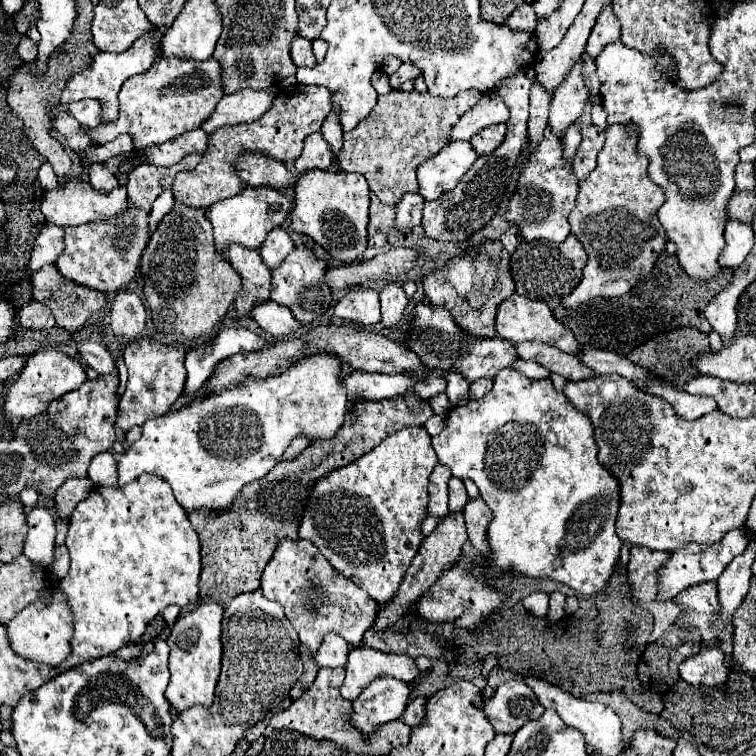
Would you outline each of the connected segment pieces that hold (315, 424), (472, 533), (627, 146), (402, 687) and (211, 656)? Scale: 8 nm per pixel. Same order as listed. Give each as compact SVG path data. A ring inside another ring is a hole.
M325 352L311 354L301 358L301 362L293 364L291 368L287 368L277 376L265 380L245 378L237 386L229 386L221 392L201 396L201 400L191 398L179 410L147 420L141 426L143 430L141 438L119 456L117 486L125 486L133 478L147 472L167 480L173 488L177 502L185 510L227 508L247 482L259 480L281 460L281 454L295 436L303 434L305 438L315 442L315 440L329 440L337 434L337 430L345 422L347 404L349 404L343 386L341 366L343 366L341 360L333 354L325 354Z
M475 498L467 502L463 514L465 514L467 534L471 544L483 556L489 556L489 542L485 540L485 528L489 526L489 520L493 520L493 512L489 512L489 506L481 498Z
M611 124L605 128L605 144L599 152L597 168L579 182L577 206L569 214L571 232L581 240L589 260L583 268L583 280L579 282L579 286L561 300L563 308L579 310L593 298L617 298L627 294L643 276L653 270L659 254L665 250L667 234L657 220L657 210L661 208L665 194L657 184L649 180L647 166L649 158L637 152L637 128L633 128L633 124Z
M379 678L371 682L353 702L349 720L366 737L381 724L401 718L409 702L411 688L395 678Z
M207 602L199 604L195 610L185 612L177 618L167 644L171 648L169 654L169 686L165 696L171 702L173 712L183 712L191 706L211 706L213 704L213 690L221 670L221 616L223 608Z

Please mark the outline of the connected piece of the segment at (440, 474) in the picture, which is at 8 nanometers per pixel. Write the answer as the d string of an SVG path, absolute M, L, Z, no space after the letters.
M437 466L433 470L431 480L429 480L429 508L427 508L429 516L443 518L449 514L449 508L447 508L447 482L449 482L449 478L451 478L449 468Z

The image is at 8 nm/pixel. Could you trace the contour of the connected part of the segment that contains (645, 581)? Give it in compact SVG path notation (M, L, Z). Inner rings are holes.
M631 548L629 558L629 584L633 584L633 598L653 602L657 596L657 568L667 560L667 552Z

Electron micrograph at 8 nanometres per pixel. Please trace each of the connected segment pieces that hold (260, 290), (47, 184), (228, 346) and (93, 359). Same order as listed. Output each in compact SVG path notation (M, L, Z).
M233 244L233 248L227 248L227 256L233 268L241 274L241 292L235 298L235 308L239 316L247 316L257 302L269 300L271 270L265 268L259 250Z
M43 162L41 168L37 170L37 174L39 174L39 182L41 182L43 188L55 188L59 184L59 178L55 176L55 172L53 172L49 162Z
M235 326L221 328L213 342L199 344L189 350L185 360L185 368L187 368L185 394L193 396L207 382L213 368L225 358L229 358L229 354L255 352L265 346L267 346L265 340L261 340L255 332L247 328L235 328Z
M79 340L77 342L77 348L79 348L81 362L85 366L91 366L95 372L109 374L109 372L113 372L117 368L115 358L111 356L111 352L101 342L95 342L95 340Z

